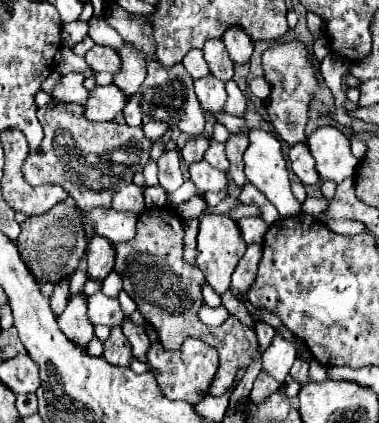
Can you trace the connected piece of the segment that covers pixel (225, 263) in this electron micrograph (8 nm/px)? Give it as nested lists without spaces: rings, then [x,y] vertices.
[[[204,214],[200,218],[200,226],[198,226],[198,246],[196,246],[196,250],[198,250],[196,264],[200,266],[200,270],[204,270],[206,282],[218,294],[224,294],[230,288],[230,276],[232,276],[236,264],[240,262],[240,258],[246,252],[246,242],[242,238],[238,222],[234,218],[230,218],[228,214]]]

